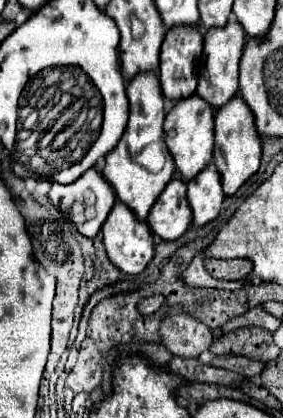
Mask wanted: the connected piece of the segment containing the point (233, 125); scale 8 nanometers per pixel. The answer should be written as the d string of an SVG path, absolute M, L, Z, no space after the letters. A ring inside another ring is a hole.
M236 96L236 100L230 100L230 104L222 106L216 112L214 120L214 166L220 172L222 178L222 190L226 196L232 196L260 166L260 156L262 156L262 146L260 146L260 136L254 132L254 118L250 108L246 108L246 102Z

